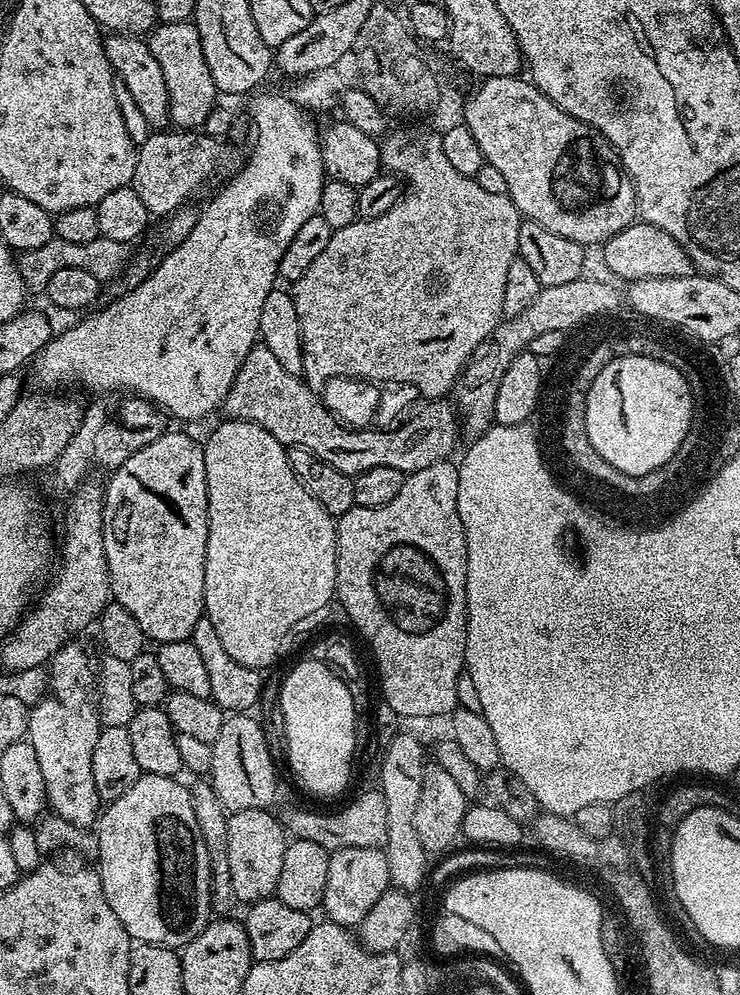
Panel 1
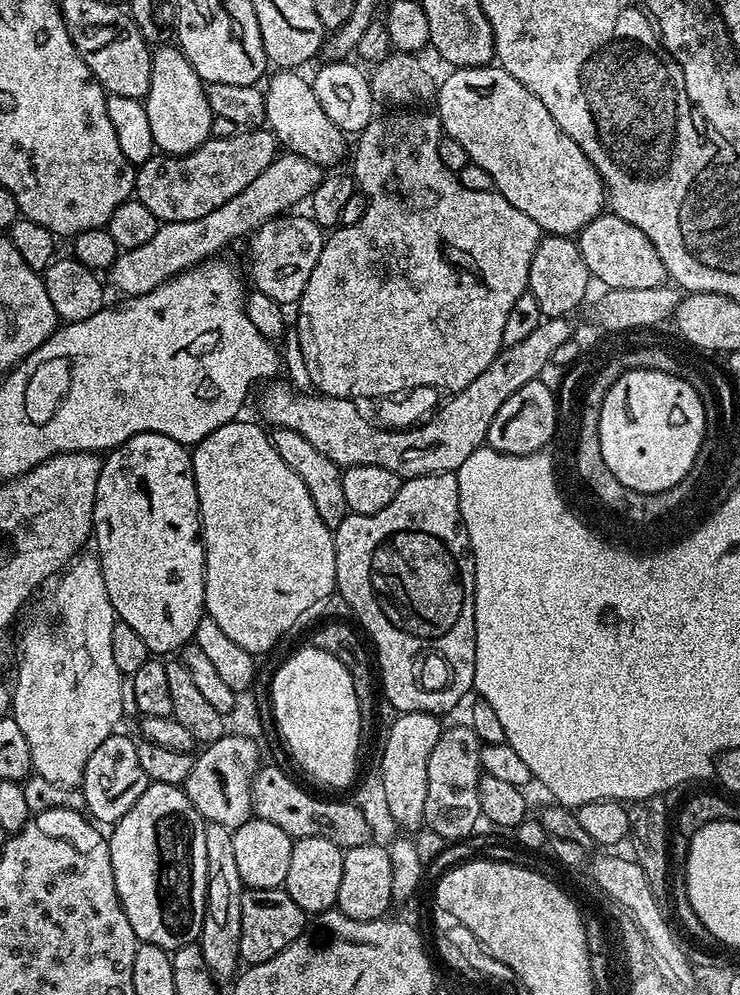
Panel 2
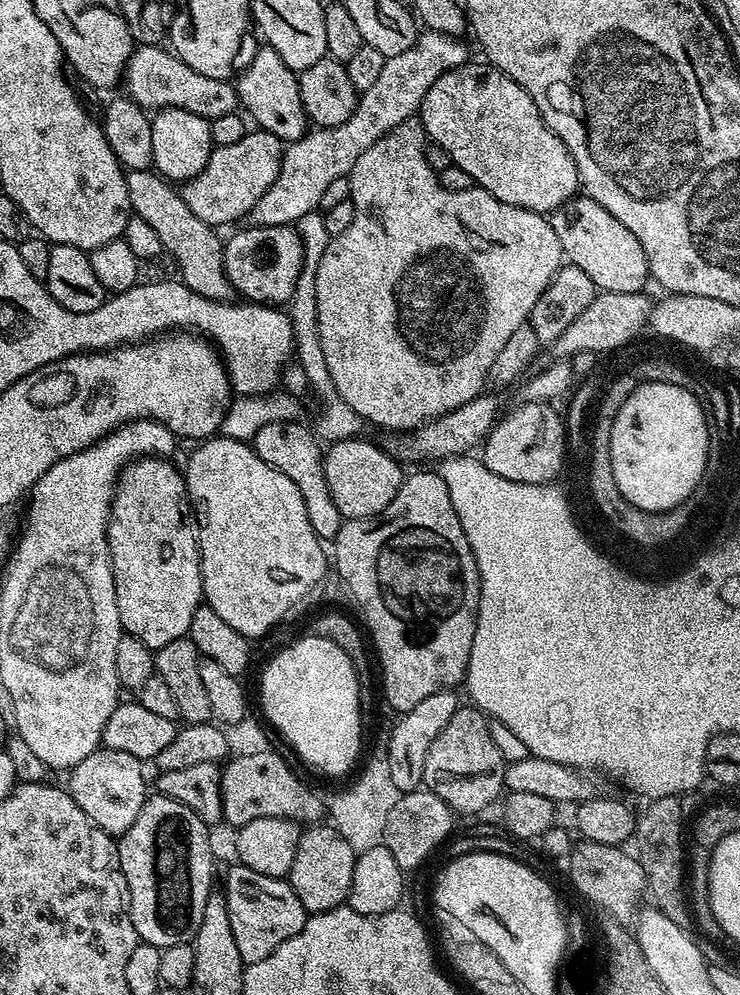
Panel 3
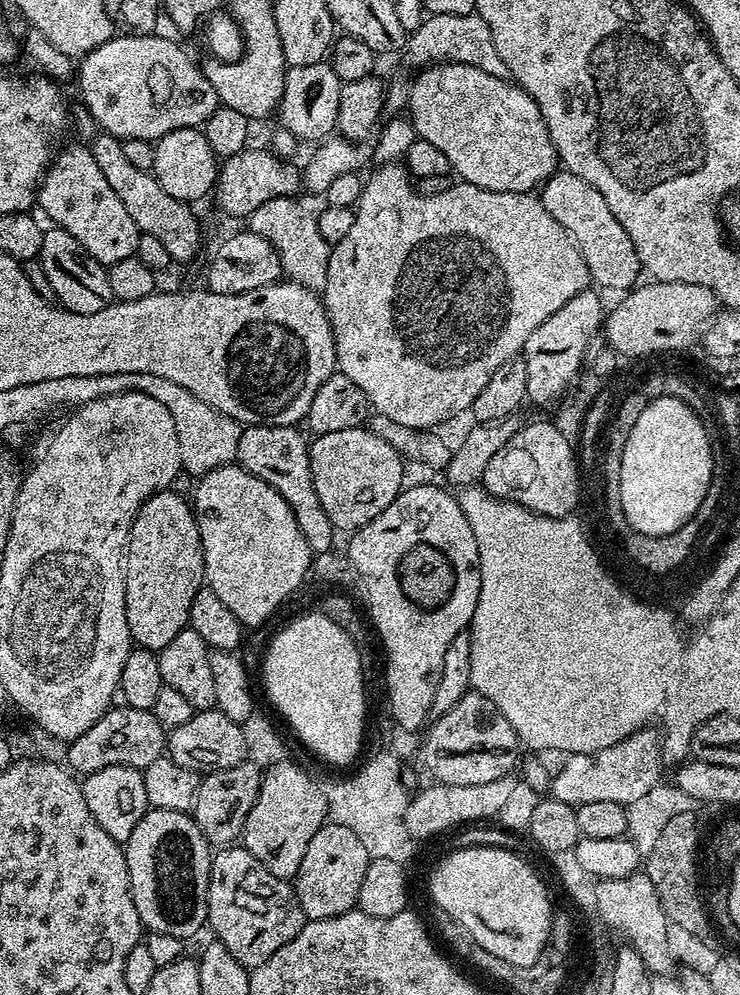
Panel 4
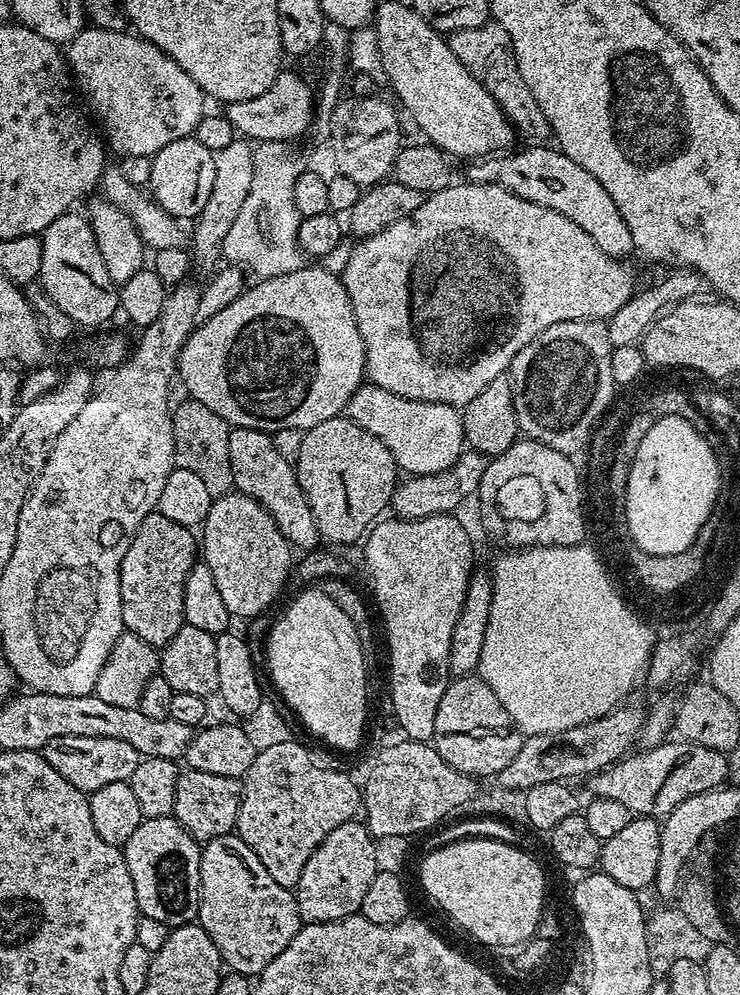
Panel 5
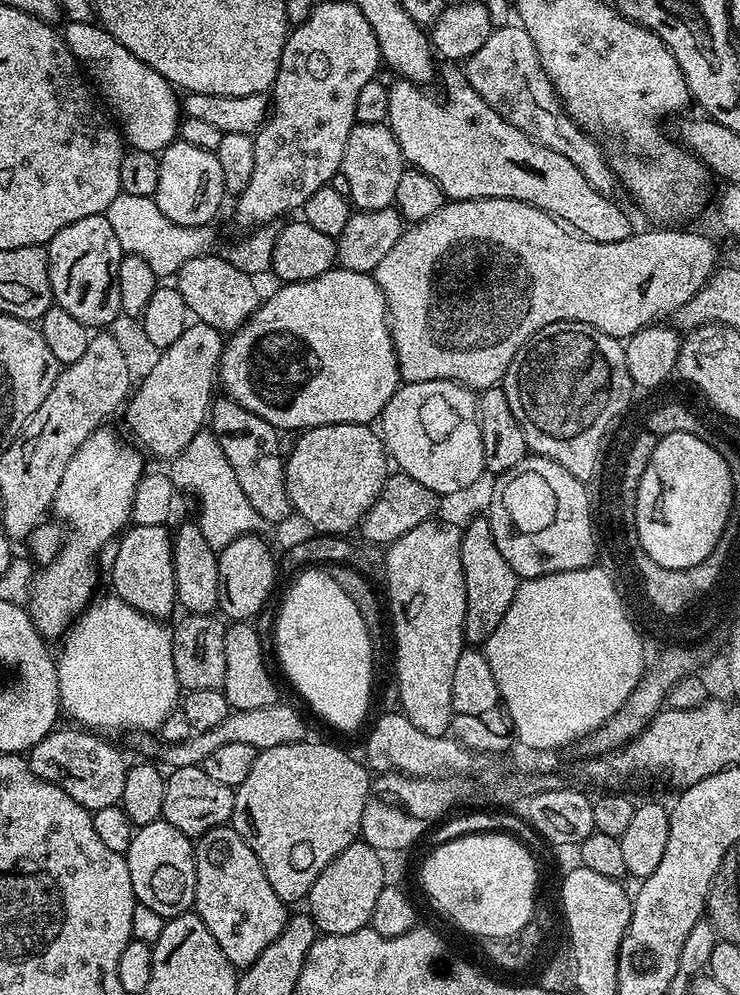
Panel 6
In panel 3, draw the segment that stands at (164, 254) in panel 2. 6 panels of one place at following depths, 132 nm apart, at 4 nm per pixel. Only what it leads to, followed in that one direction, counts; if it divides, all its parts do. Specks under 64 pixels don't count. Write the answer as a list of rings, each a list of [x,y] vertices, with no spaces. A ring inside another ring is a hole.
[[[424,30],[417,35],[410,50],[387,57],[374,86],[359,93],[356,108],[344,124],[309,130],[302,139],[293,140],[285,147],[278,178],[249,210],[247,223],[253,228],[292,226],[306,214],[317,211],[330,182],[348,176],[354,162],[358,162],[358,158],[362,158],[378,138],[394,130],[394,126],[413,119],[419,113],[430,86],[434,86],[442,74],[469,63],[470,56],[464,42],[458,36]]]

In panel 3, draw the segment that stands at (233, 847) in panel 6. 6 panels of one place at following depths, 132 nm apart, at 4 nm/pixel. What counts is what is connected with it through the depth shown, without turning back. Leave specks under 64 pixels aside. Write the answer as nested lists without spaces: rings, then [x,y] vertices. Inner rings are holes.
[[[239,862],[233,865],[224,876],[222,891],[230,914],[230,930],[234,930],[234,946],[238,946],[245,965],[250,965],[274,954],[286,938],[294,938],[308,921],[309,913],[305,912],[302,902],[298,902],[298,894],[294,894],[287,879],[258,874],[258,870],[250,870],[250,866]]]

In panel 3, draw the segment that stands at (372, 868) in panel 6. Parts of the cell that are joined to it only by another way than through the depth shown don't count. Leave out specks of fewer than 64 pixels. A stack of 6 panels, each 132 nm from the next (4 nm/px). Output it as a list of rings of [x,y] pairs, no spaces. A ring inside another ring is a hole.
[[[317,822],[301,831],[294,866],[290,866],[286,879],[294,894],[298,894],[298,902],[302,902],[305,912],[315,914],[334,910],[347,901],[357,855],[342,834],[327,823]]]

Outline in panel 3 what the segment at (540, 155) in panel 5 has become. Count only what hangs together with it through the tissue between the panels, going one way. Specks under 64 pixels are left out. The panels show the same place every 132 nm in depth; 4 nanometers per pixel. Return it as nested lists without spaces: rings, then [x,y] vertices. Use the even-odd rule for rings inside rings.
[[[577,194],[555,208],[550,219],[554,234],[558,234],[560,249],[564,251],[564,260],[584,271],[596,289],[618,294],[634,294],[647,289],[650,273],[642,245],[606,206],[598,206],[598,202],[586,194]]]

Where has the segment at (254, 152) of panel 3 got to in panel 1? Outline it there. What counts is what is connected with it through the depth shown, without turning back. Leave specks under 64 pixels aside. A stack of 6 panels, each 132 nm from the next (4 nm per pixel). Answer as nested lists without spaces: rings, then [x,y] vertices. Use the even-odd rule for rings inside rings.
[[[153,130],[136,150],[130,187],[142,198],[149,217],[163,218],[189,203],[188,195],[220,164],[221,141],[196,130]]]

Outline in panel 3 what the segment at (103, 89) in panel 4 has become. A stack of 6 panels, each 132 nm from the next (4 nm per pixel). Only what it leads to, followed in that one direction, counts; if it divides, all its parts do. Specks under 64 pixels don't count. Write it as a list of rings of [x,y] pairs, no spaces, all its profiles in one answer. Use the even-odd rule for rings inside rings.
[[[140,46],[133,51],[126,69],[127,84],[127,95],[135,104],[145,110],[181,108],[199,116],[211,117],[213,114],[221,112],[235,112],[238,108],[235,83],[218,78],[206,78],[206,74],[198,74],[198,70],[190,70],[190,66],[186,66],[186,62],[182,62],[175,52],[164,46]]]

